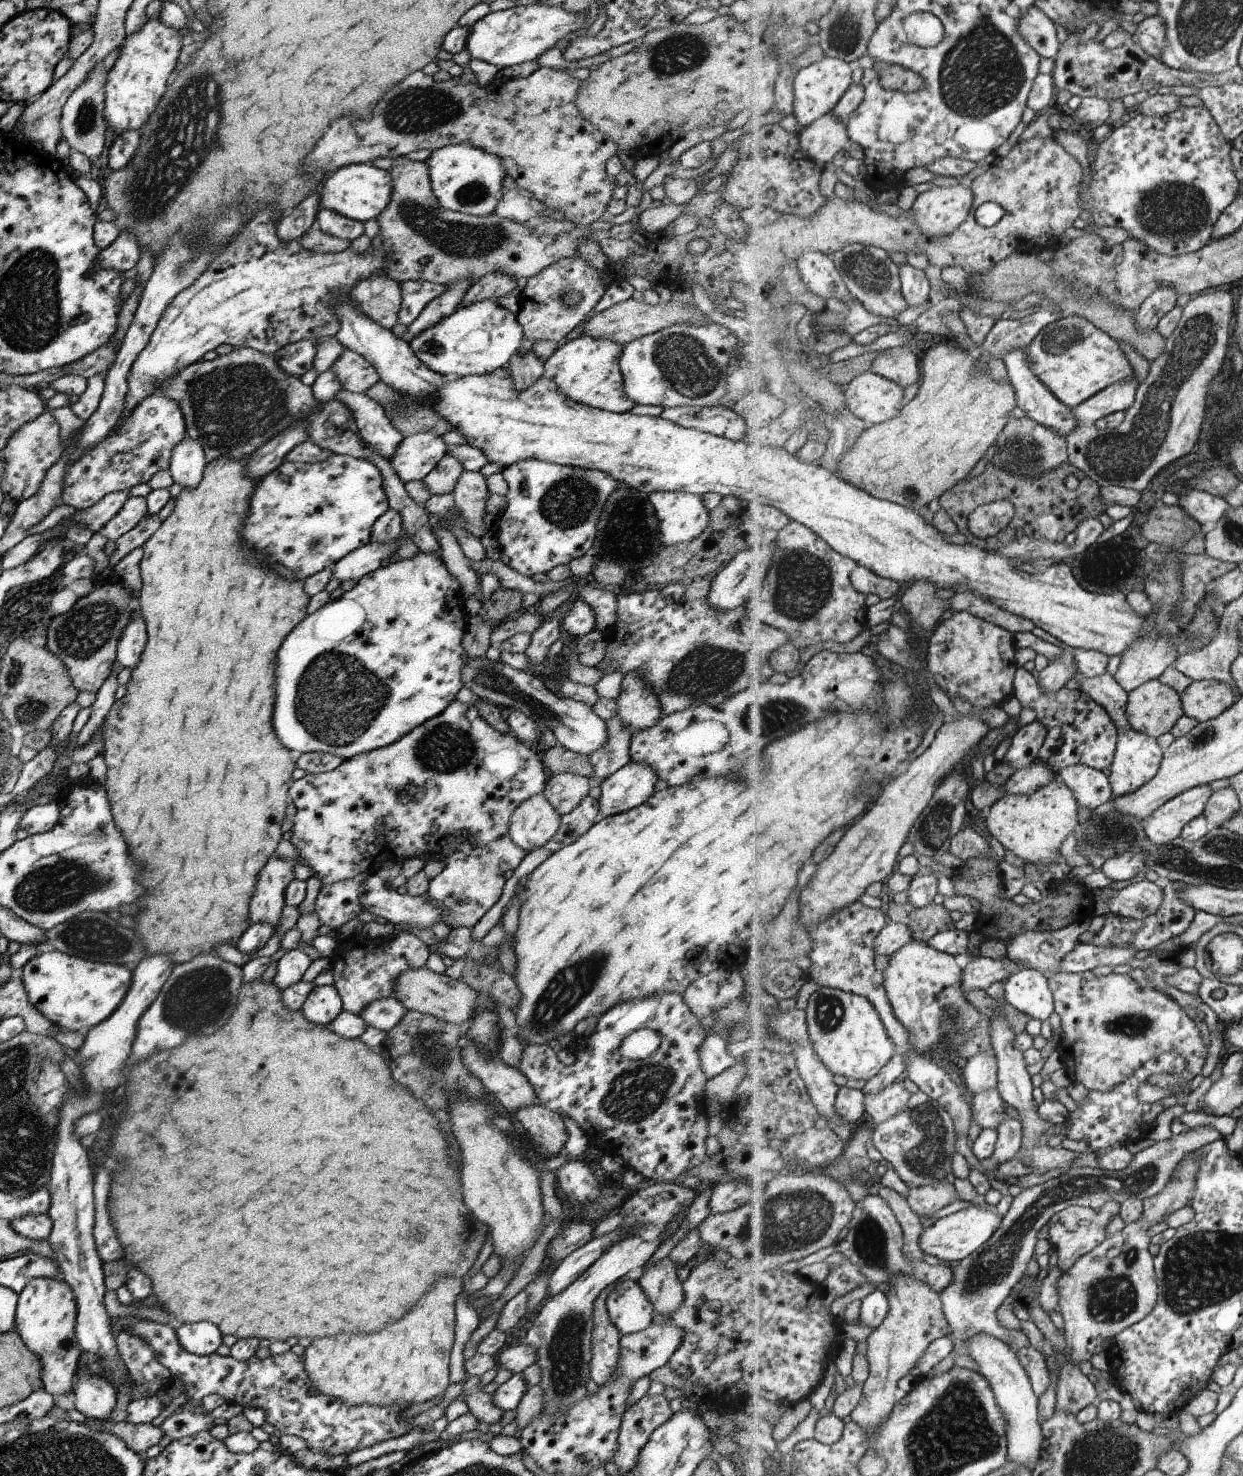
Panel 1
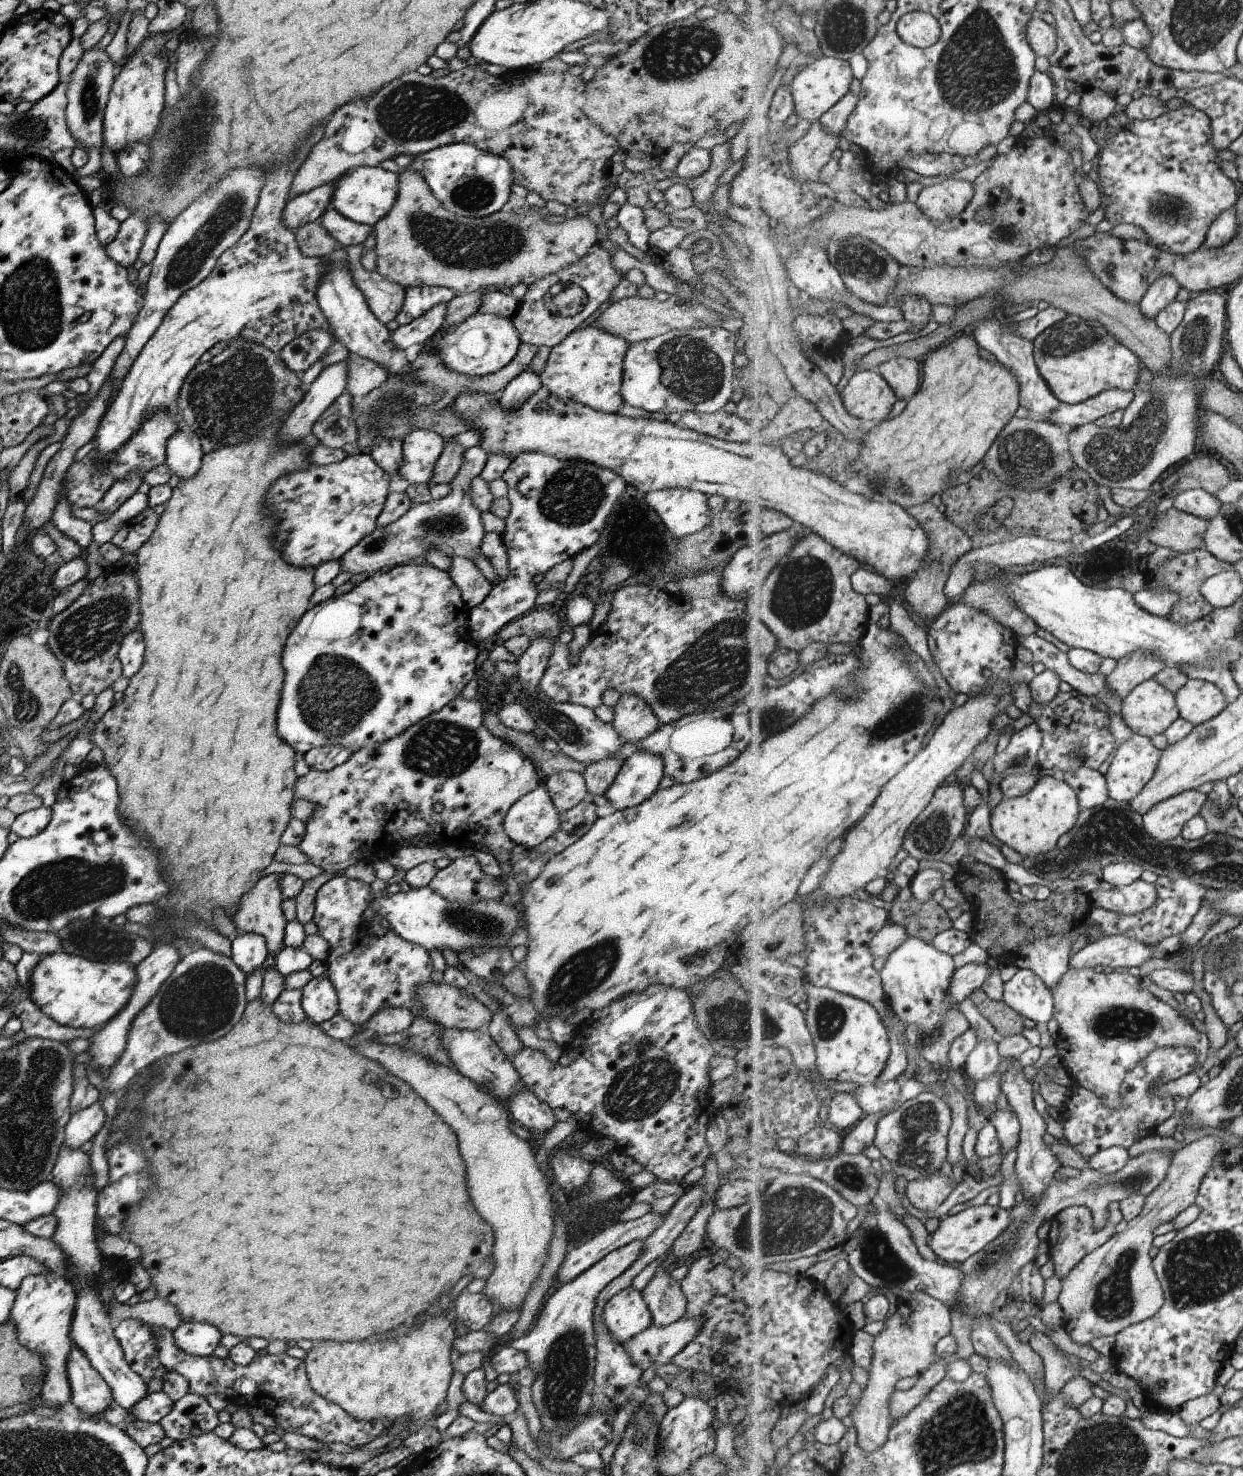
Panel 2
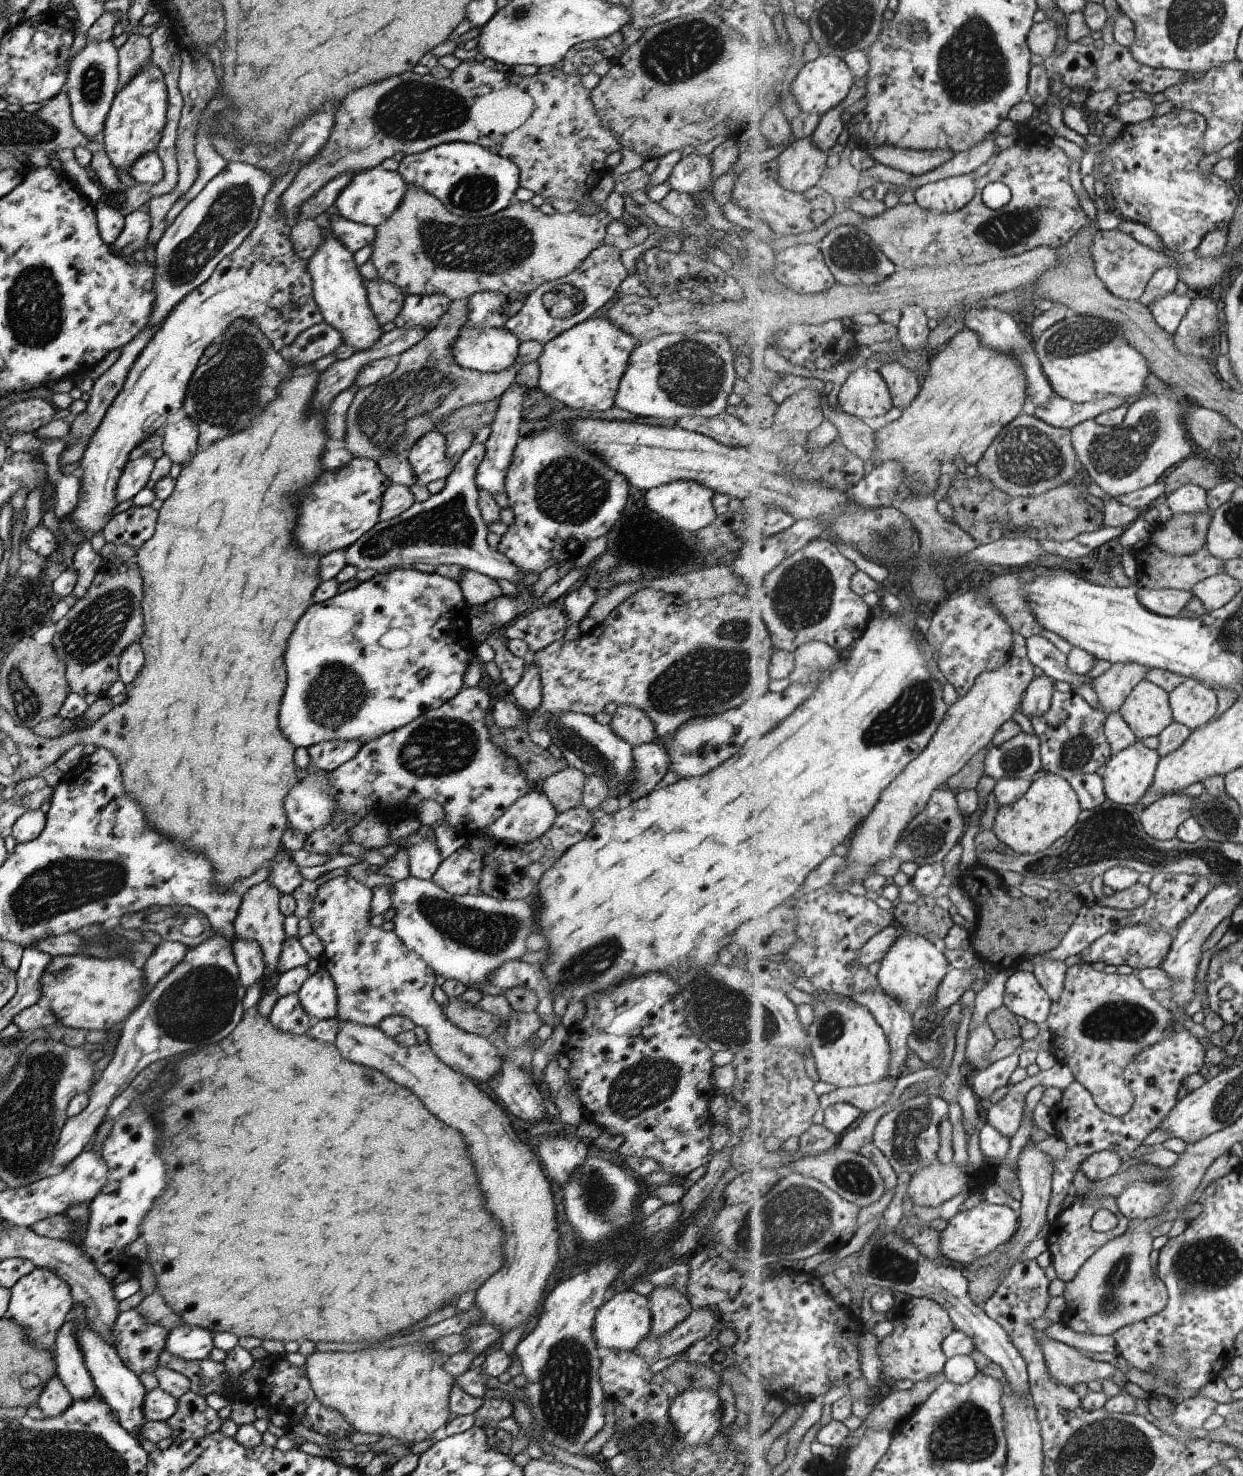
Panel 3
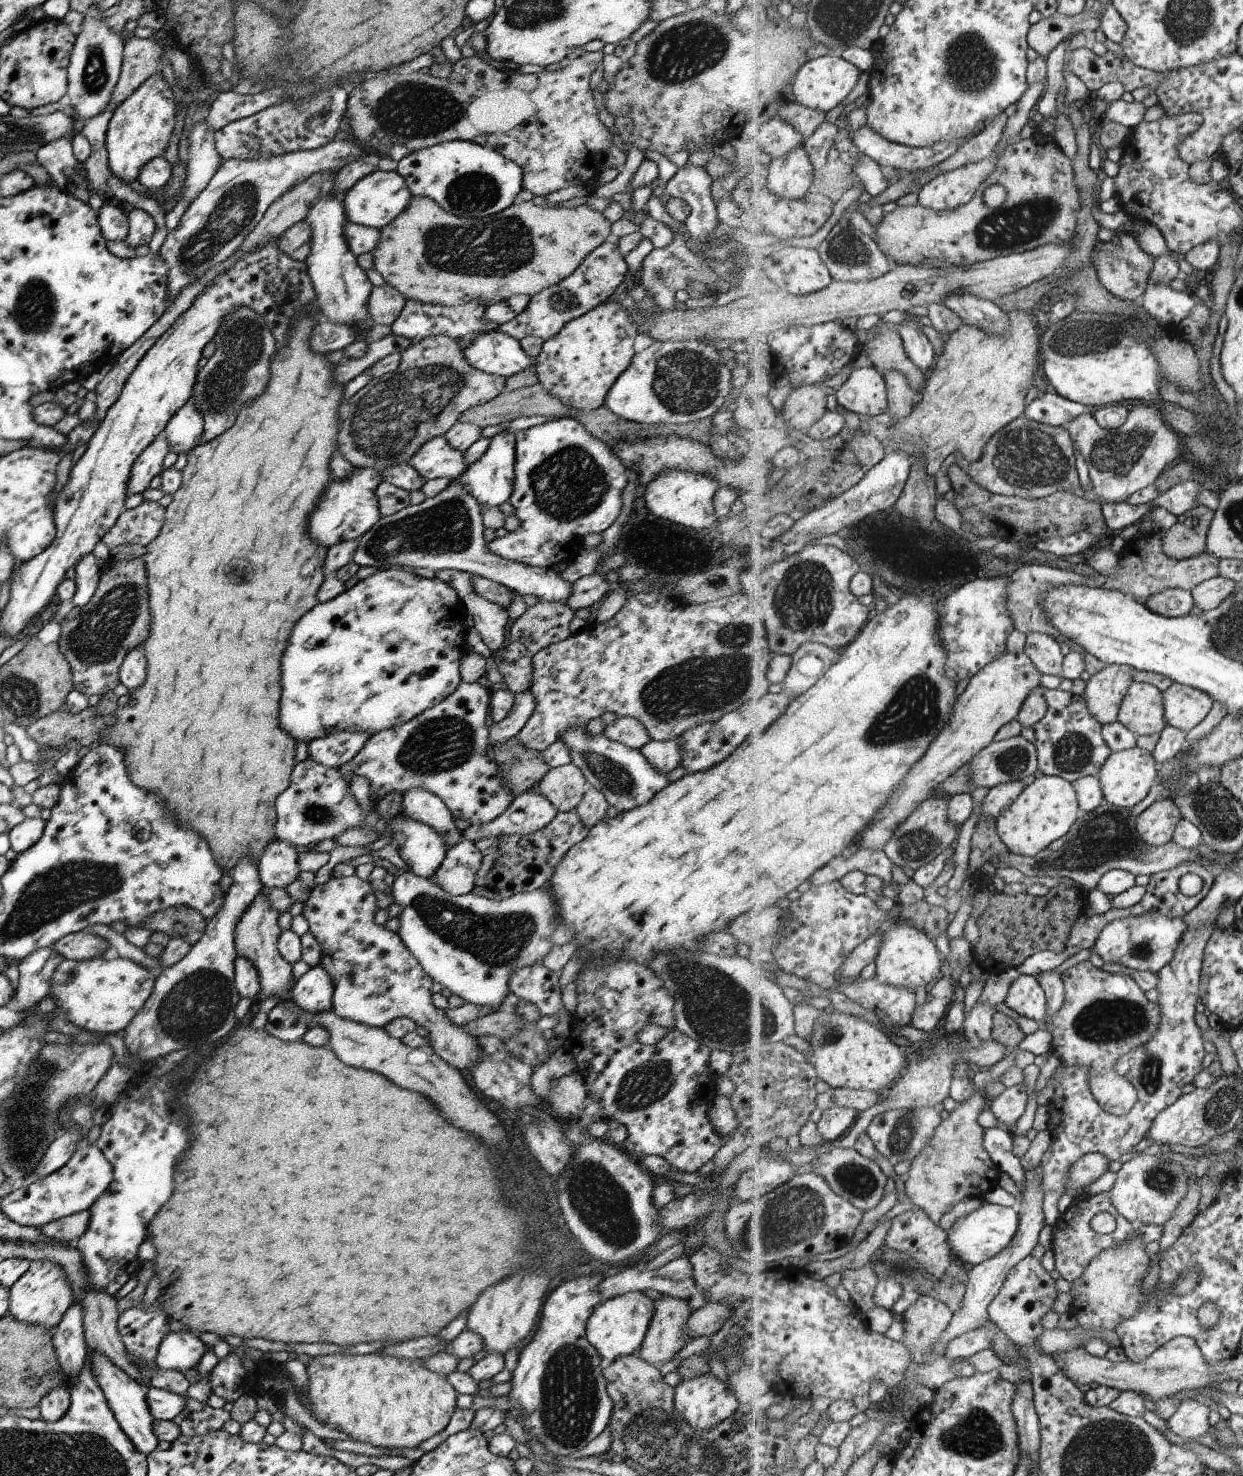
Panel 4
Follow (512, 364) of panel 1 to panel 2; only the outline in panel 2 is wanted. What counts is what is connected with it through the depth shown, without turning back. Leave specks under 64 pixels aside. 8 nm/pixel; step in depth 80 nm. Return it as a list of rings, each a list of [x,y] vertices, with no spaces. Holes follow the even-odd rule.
[[[523,369],[499,394],[499,408],[503,412],[505,410],[517,410],[539,388],[539,376],[535,372],[531,372],[531,370]]]

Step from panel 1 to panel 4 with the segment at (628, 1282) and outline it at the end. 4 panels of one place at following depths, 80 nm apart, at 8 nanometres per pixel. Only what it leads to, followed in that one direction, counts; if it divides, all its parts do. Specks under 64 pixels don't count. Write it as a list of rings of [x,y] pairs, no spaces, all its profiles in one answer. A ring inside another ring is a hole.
[[[632,1291],[597,1305],[586,1323],[585,1338],[597,1352],[603,1364],[613,1362],[619,1356],[636,1354],[639,1350],[651,1318],[654,1302],[641,1291]]]

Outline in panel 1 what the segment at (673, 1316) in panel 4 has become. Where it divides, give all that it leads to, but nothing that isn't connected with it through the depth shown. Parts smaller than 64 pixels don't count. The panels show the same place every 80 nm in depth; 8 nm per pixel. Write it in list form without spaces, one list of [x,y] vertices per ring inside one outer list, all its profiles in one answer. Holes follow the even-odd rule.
[[[669,1257],[657,1260],[649,1266],[641,1266],[638,1285],[641,1287],[647,1302],[651,1304],[653,1316],[673,1314],[681,1308],[683,1302],[682,1283],[676,1275],[676,1266]]]

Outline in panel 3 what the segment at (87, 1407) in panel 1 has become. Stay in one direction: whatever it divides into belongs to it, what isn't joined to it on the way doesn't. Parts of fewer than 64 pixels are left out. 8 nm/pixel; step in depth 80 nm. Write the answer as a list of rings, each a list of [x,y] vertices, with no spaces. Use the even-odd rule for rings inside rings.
[[[70,1315],[55,1334],[52,1354],[56,1376],[72,1400],[89,1400],[98,1394],[83,1364],[83,1354],[75,1338],[75,1322]]]

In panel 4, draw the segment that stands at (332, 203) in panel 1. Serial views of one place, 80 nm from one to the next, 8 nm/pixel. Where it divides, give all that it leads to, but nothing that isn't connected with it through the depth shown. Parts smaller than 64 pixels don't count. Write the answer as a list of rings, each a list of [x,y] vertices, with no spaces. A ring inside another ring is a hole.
[[[375,168],[370,174],[357,180],[344,193],[341,200],[347,221],[379,230],[406,209],[410,196],[403,178],[395,171],[379,171]]]

